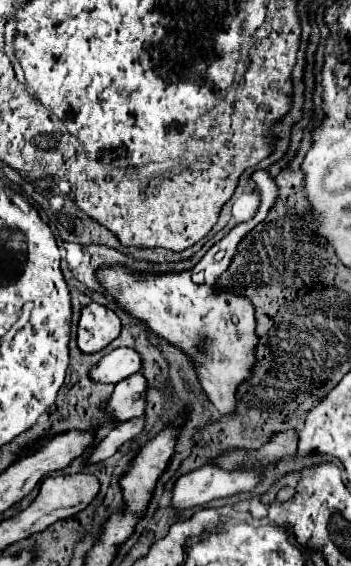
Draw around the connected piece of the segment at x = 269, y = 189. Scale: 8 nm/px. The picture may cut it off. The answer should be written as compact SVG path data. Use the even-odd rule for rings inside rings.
M256 171L252 175L252 181L256 183L262 199L258 213L250 221L236 225L192 269L192 271L202 271L206 275L206 285L192 283L192 271L170 273L170 275L130 275L130 271L120 265L98 269L100 283L106 287L106 291L116 299L116 303L124 311L128 311L130 315L146 323L162 339L174 343L176 347L182 347L186 355L198 361L196 369L198 369L202 389L222 415L232 415L236 411L236 391L240 383L250 377L250 367L254 367L254 347L258 343L258 337L254 335L256 323L254 323L252 301L242 295L218 293L214 291L214 285L218 281L218 275L222 275L222 271L230 267L230 257L234 257L240 239L248 231L252 231L262 219L266 219L270 207L274 205L274 199L278 199L278 185L274 183L268 171ZM200 341L204 343L204 351L198 349Z

